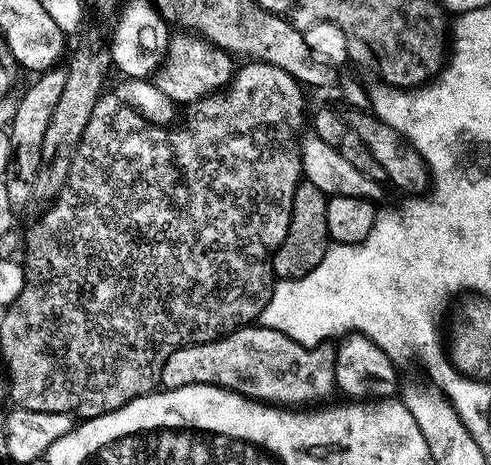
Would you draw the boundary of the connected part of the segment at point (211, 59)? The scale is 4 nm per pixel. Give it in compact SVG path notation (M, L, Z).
M183 34L187 36L172 35L167 43L167 56L163 65L154 77L153 83L175 103L176 106L193 106L198 100L206 96L222 93L235 75L236 65L231 64L232 53L223 48L216 48L209 40L198 34Z

